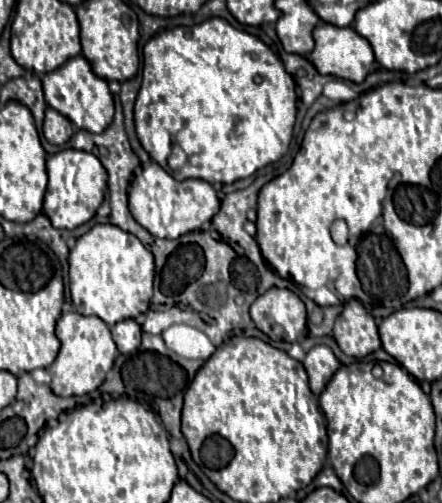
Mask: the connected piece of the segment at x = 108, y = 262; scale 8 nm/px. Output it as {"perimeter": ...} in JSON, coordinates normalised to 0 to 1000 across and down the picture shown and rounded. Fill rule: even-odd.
{"perimeter":[[[219,445],[188,465],[156,505],[165,608],[188,628],[224,628],[242,648],[333,620],[346,584],[351,517],[319,477],[256,445]]]}

